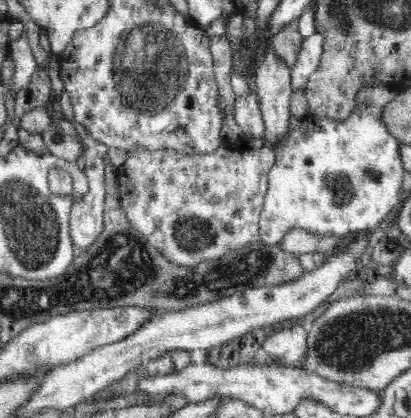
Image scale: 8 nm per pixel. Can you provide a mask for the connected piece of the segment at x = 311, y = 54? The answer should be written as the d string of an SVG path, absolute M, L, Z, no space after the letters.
M315 33L309 37L303 38L301 51L298 53L298 59L291 70L292 89L301 89L305 87L309 75L318 69L321 63L322 54L322 35Z

